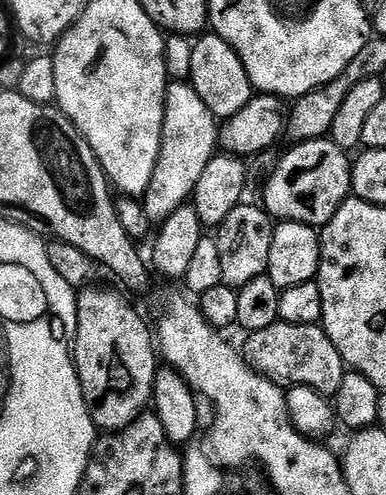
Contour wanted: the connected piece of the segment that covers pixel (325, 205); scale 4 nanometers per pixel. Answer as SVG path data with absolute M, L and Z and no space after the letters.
M325 137L298 142L294 146L280 159L270 175L261 199L263 207L271 217L279 221L301 222L314 227L324 227L352 192L352 162L350 158L347 159L346 150L339 148L331 139Z

